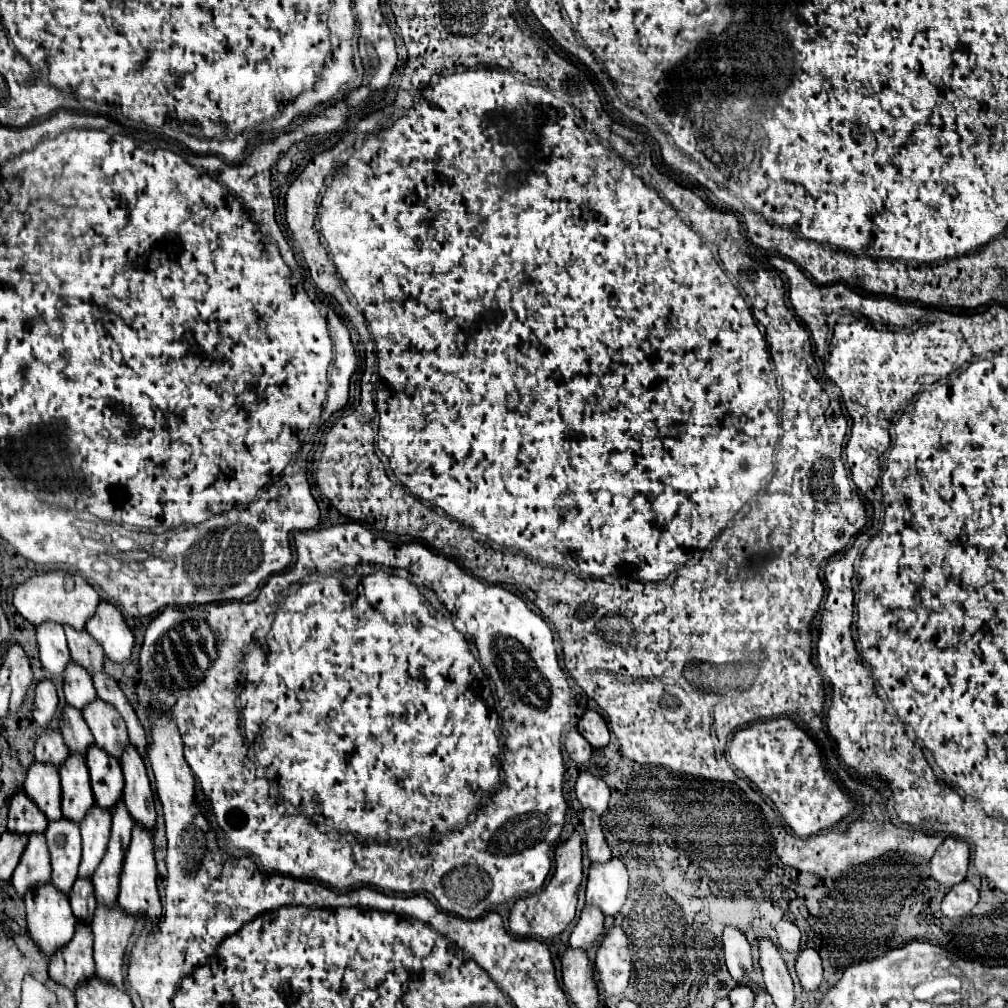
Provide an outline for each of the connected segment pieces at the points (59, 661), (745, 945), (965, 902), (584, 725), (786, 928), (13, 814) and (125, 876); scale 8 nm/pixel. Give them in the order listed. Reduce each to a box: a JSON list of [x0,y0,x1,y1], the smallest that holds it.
[[36,623,70,675],[722,927,752,981],[942,881,978,919],[578,711,610,747],[776,919,800,951],[8,789,48,833],[118,827,162,923]]

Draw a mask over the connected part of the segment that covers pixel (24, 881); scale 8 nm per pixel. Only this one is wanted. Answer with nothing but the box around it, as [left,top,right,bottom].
[12,835,50,897]

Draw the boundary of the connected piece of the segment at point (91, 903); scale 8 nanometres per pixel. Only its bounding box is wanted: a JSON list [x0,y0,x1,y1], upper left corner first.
[70,879,96,921]

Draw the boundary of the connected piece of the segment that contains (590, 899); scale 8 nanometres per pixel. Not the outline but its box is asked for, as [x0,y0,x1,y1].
[586,857,628,915]

